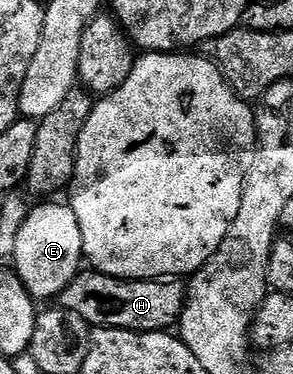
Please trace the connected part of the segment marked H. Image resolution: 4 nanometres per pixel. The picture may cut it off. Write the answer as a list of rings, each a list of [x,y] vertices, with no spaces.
[[[82,271],[62,291],[59,305],[70,313],[78,313],[89,327],[126,329],[136,333],[164,333],[172,330],[181,320],[186,288],[186,282],[181,279],[127,281],[124,277]]]

